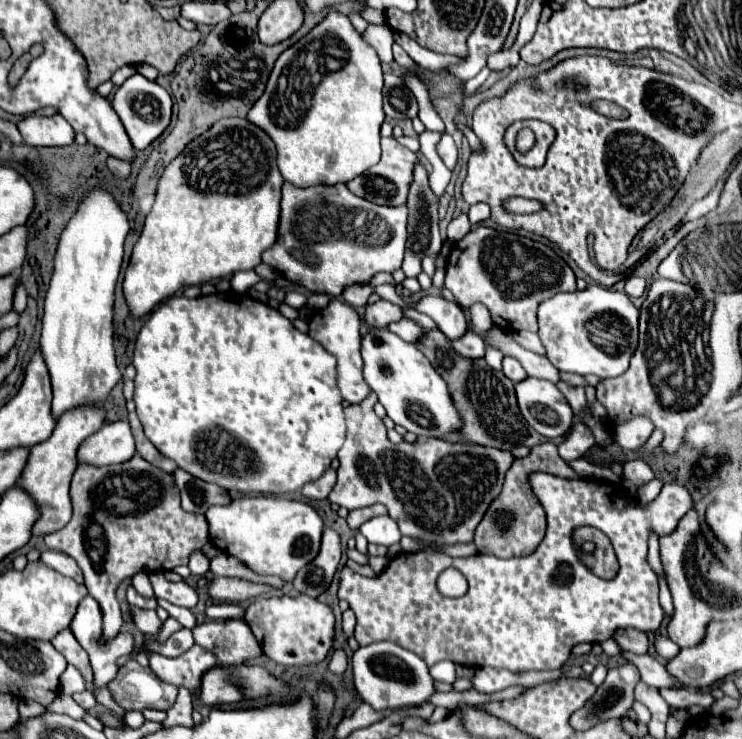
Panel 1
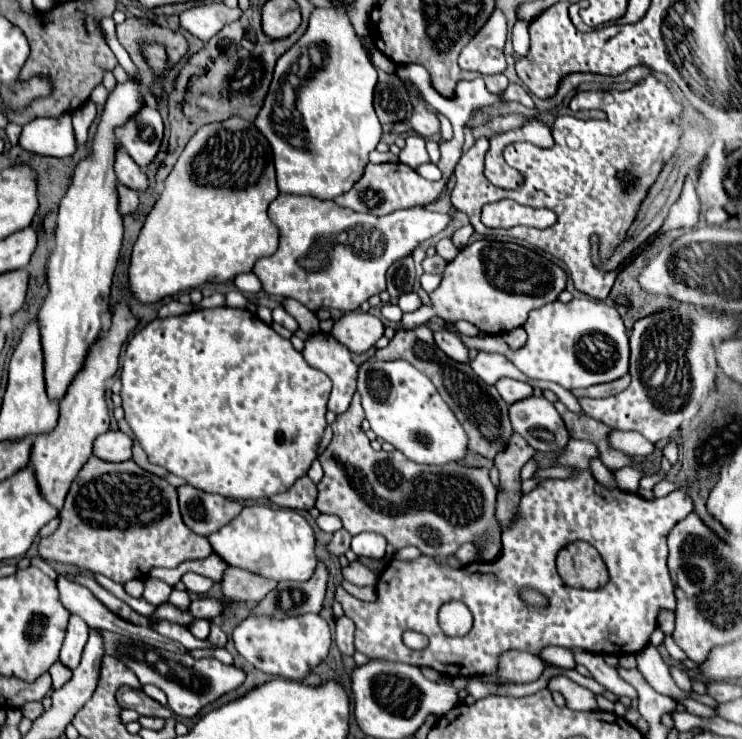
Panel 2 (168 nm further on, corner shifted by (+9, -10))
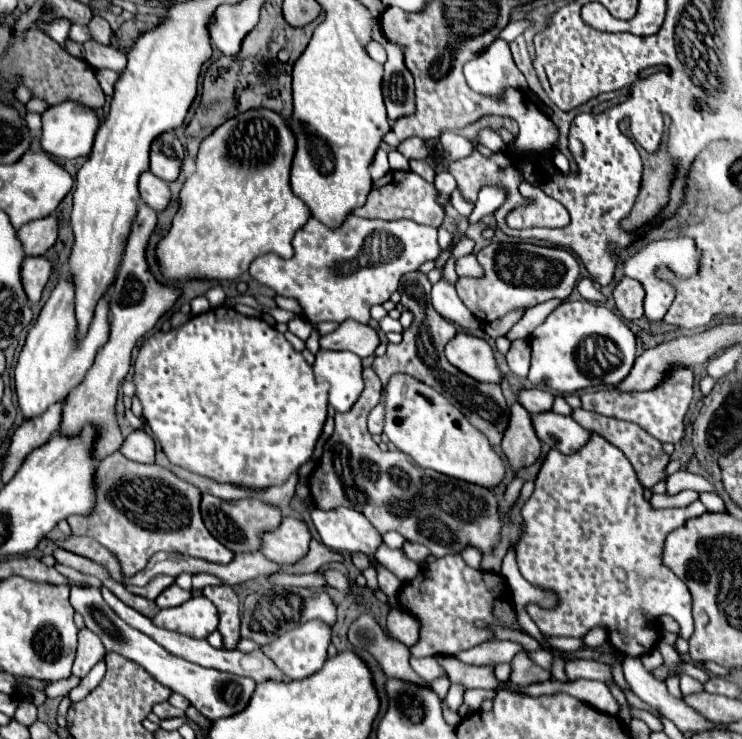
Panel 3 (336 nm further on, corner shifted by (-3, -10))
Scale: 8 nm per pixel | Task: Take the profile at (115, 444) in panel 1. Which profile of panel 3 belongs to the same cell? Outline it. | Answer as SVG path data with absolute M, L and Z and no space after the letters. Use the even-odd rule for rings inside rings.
M134 430L122 444L120 452L134 462L144 462L152 464L154 462L154 440L140 430Z

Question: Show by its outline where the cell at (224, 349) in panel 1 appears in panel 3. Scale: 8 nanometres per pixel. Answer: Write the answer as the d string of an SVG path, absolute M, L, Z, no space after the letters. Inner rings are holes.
M230 306L210 308L206 314L198 314L180 328L172 328L168 332L156 332L150 338L144 340L144 344L138 350L136 362L134 362L134 384L136 384L136 396L142 404L142 418L150 426L152 434L158 438L162 452L168 456L168 460L176 466L182 466L190 472L196 472L200 476L206 476L210 480L216 480L220 484L232 484L232 486L244 486L244 488L270 488L284 484L292 474L298 474L298 468L306 464L312 458L314 446L322 434L326 416L328 416L328 392L330 386L324 382L316 382L312 366L304 360L304 356L294 350L294 346L280 334L274 326L270 326L262 318L250 318L242 316Z

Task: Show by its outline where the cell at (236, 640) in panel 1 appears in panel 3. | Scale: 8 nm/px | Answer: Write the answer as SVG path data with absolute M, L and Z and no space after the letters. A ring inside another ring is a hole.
M72 588L70 602L72 602L74 610L84 616L86 626L98 634L106 652L118 652L120 656L140 664L146 672L150 672L152 678L156 678L168 690L182 694L190 702L190 706L194 706L208 720L214 722L222 716L232 716L232 714L242 712L246 708L246 704L254 692L254 686L256 686L256 682L252 678L244 678L244 676L236 676L236 674L228 674L228 672L218 672L214 668L204 668L204 666L192 664L184 658L170 654L160 644L156 644L152 638L148 638L142 632L136 632L136 628L124 624L104 604L104 600L100 600L98 588Z

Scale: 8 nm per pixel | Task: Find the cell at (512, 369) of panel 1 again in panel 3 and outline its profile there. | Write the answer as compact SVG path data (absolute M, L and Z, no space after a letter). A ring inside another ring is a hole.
M522 388L516 396L516 400L530 412L546 412L552 408L552 400L554 394L550 390L542 390L542 388Z

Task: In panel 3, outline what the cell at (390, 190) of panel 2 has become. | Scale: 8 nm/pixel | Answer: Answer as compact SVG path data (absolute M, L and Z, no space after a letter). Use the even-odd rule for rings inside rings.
M390 170L386 176L374 180L372 190L368 194L368 200L364 206L354 210L356 216L364 218L382 218L382 220L398 220L398 218L410 218L418 224L428 226L440 226L444 220L444 208L438 204L438 190L432 182L424 180L416 172L406 170Z

